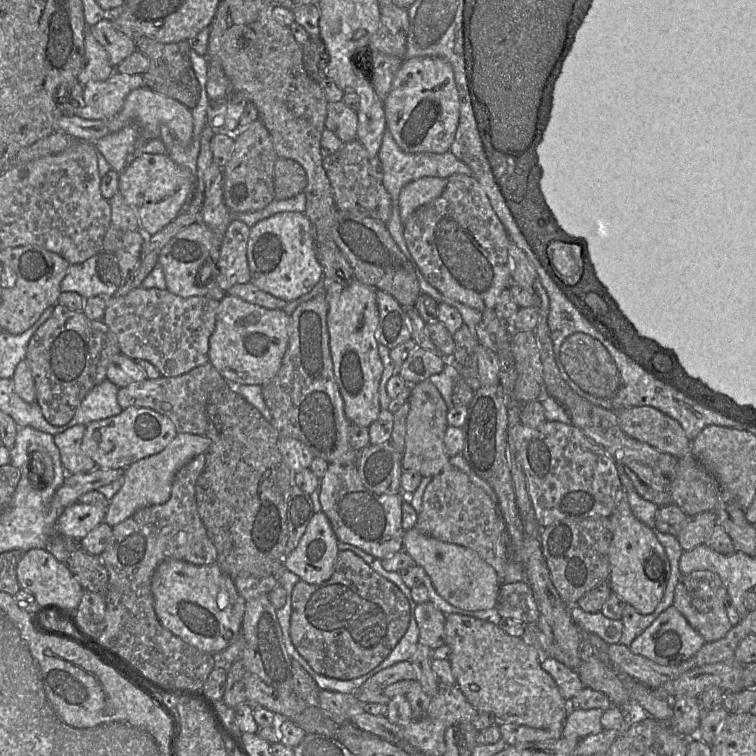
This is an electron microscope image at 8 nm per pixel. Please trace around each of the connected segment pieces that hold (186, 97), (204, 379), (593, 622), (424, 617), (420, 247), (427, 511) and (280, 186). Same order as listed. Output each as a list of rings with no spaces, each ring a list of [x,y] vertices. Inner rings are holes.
[[[144,35],[136,36],[134,41],[136,48],[149,59],[149,67],[142,74],[145,86],[178,100],[189,109],[195,107],[200,99],[200,84],[192,67],[189,42],[163,43]]]
[[[208,362],[176,377],[160,376],[118,389],[117,402],[125,409],[130,406],[150,408],[167,416],[178,433],[205,435],[207,430],[206,404],[210,394],[224,387],[233,386]]]
[[[569,606],[569,613],[578,626],[578,628],[583,632],[594,633],[602,638],[609,645],[618,644],[621,640],[624,624],[621,620],[613,620],[605,617],[603,613],[589,613],[582,610],[579,606]],[[615,627],[617,633],[614,636],[608,635],[608,628]]]
[[[432,602],[417,604],[414,615],[419,628],[420,643],[426,644],[431,650],[446,643],[446,615],[437,609]]]
[[[449,176],[441,195],[410,215],[403,235],[426,281],[445,296],[479,312],[494,309],[502,291],[513,283],[509,236],[473,176]]]
[[[429,379],[412,385],[409,403],[410,409],[406,419],[405,450],[402,456],[402,469],[417,472],[424,477],[432,477],[424,491],[422,509],[417,514],[417,521],[414,528],[440,541],[474,550],[487,564],[495,569],[500,584],[502,584],[507,564],[507,549],[510,550],[510,541],[507,537],[506,525],[499,503],[495,505],[490,496],[481,488],[474,485],[465,473],[450,464],[450,456],[444,444],[444,437],[448,427],[448,408],[437,387]]]
[[[278,157],[274,165],[274,194],[276,200],[291,199],[304,192],[307,176],[296,161]]]

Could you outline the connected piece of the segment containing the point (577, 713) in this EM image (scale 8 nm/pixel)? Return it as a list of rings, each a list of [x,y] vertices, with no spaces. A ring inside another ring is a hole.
[[[569,703],[569,714],[562,730],[563,737],[581,740],[589,735],[598,734],[603,730],[601,724],[603,713],[602,709],[570,710]]]

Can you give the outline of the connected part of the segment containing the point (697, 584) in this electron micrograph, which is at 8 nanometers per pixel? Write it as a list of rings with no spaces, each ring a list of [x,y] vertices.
[[[698,570],[681,575],[675,588],[673,605],[702,635],[705,642],[714,642],[724,638],[733,627],[725,608],[727,596],[727,589],[718,574],[709,570]]]

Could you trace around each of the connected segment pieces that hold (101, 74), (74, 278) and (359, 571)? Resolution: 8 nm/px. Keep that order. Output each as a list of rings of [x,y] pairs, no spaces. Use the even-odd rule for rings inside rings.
[[[89,28],[84,36],[84,65],[77,80],[85,85],[89,81],[103,81],[111,76],[115,67],[111,64],[104,47],[96,40]]]
[[[94,255],[80,264],[69,265],[62,280],[61,292],[73,291],[84,299],[91,297],[109,298],[114,296],[116,286],[103,282],[97,272],[98,255]]]
[[[339,550],[336,557],[334,573],[327,581],[319,584],[308,584],[302,580],[297,582],[292,590],[291,601],[290,637],[296,650],[316,673],[342,681],[361,677],[376,668],[399,643],[410,623],[410,605],[405,595],[394,583],[374,571],[369,564],[350,550]]]

